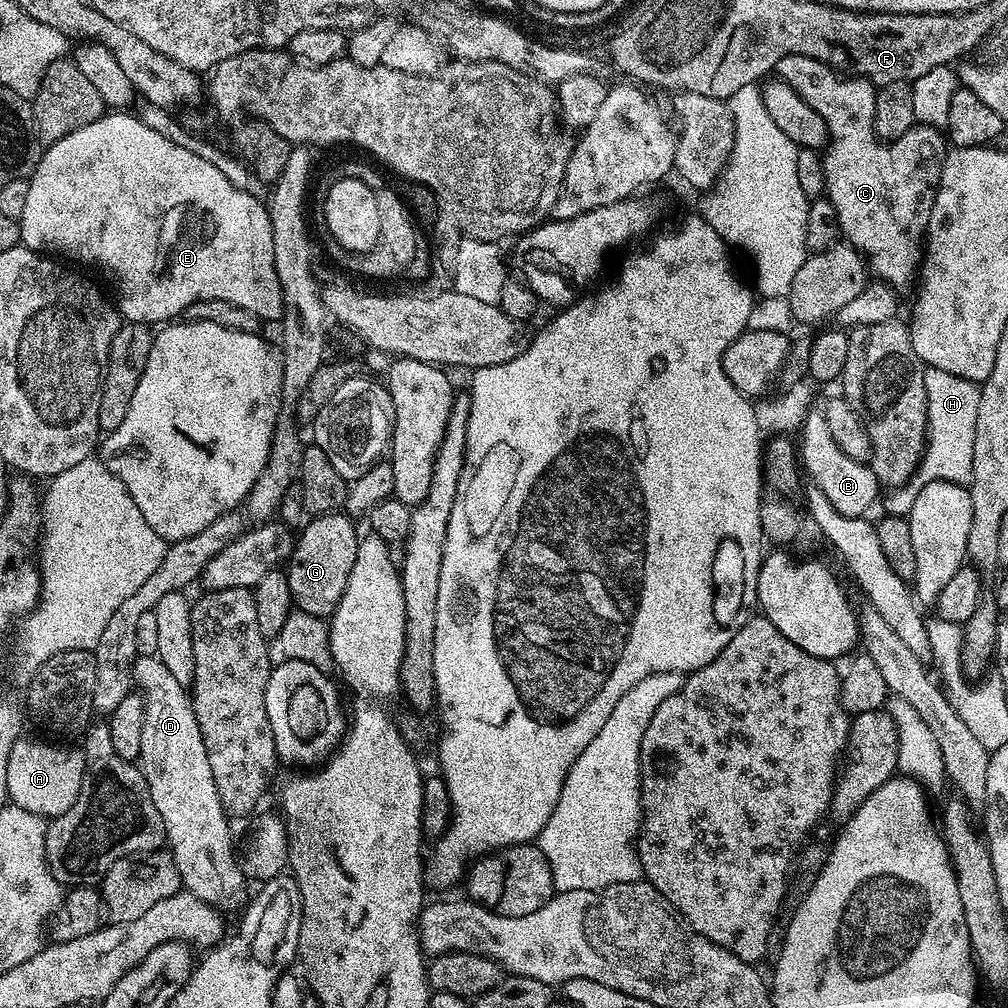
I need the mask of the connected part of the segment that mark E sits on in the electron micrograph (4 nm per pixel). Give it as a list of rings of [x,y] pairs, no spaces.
[[[112,110],[90,122],[90,126],[82,126],[82,130],[74,130],[74,134],[66,134],[66,138],[47,145],[39,162],[36,163],[36,169],[32,172],[28,185],[30,191],[26,193],[26,207],[22,210],[22,218],[19,220],[20,244],[38,253],[43,253],[45,250],[51,250],[53,253],[61,252],[72,260],[81,260],[84,264],[97,264],[102,271],[109,272],[116,279],[116,292],[120,295],[118,311],[127,323],[160,326],[165,322],[175,321],[186,310],[186,306],[194,302],[202,302],[206,298],[234,302],[234,306],[242,306],[242,310],[250,310],[250,314],[254,314],[262,322],[268,320],[276,322],[284,315],[283,292],[279,284],[278,272],[275,270],[271,220],[268,217],[265,201],[259,195],[238,189],[221,170],[212,166],[209,161],[198,158],[193,151],[186,150],[185,147],[178,146],[167,138],[162,138],[162,135],[155,130],[150,130],[149,126],[140,121],[139,115],[129,114],[124,110]]]

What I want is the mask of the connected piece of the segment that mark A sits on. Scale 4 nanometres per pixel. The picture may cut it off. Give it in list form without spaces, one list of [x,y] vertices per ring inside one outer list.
[[[18,738],[6,762],[7,799],[31,814],[43,818],[62,815],[80,793],[84,781],[84,754],[79,747],[63,748],[60,744],[47,744],[44,740]]]

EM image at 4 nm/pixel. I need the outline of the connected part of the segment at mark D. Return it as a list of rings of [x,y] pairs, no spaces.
[[[137,655],[136,660],[132,663],[132,682],[138,689],[141,696],[144,697],[144,721],[142,722],[142,750],[138,767],[144,773],[146,782],[150,786],[150,798],[154,798],[154,806],[158,809],[158,814],[164,823],[164,835],[166,837],[167,851],[172,853],[172,861],[180,875],[180,883],[187,891],[192,892],[199,900],[206,902],[210,906],[219,908],[221,913],[229,914],[228,912],[239,913],[241,909],[247,905],[250,899],[250,892],[244,889],[246,879],[243,871],[240,868],[238,859],[238,848],[232,845],[232,828],[228,825],[229,817],[224,810],[224,804],[220,800],[220,795],[216,793],[216,783],[214,782],[214,770],[210,770],[210,758],[206,750],[206,742],[202,738],[202,730],[198,726],[198,718],[192,709],[191,695],[186,691],[185,685],[182,685],[174,678],[174,674],[170,674],[170,670],[166,670],[166,666],[162,666],[162,662],[157,660],[155,656]]]

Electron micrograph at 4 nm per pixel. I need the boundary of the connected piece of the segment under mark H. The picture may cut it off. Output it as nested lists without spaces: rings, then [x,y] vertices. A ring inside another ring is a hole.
[[[927,367],[923,381],[927,396],[928,444],[912,479],[898,489],[889,489],[881,499],[880,504],[883,504],[883,511],[887,515],[906,516],[913,508],[914,498],[920,493],[921,487],[932,481],[944,480],[966,484],[972,478],[979,385],[975,381],[958,378],[957,375],[946,374],[937,367]]]

